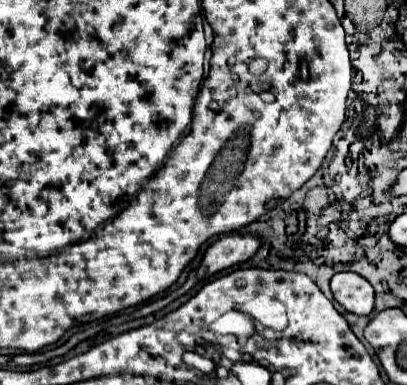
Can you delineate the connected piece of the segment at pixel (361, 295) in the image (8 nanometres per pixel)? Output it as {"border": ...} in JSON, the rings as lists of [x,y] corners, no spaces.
{"border":[[[337,273],[331,279],[335,301],[349,313],[369,315],[373,311],[373,287],[357,273]]]}

